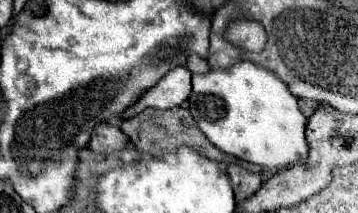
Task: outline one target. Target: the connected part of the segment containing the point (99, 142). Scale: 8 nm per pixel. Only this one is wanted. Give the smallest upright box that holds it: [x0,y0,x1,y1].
[88,122,128,154]

